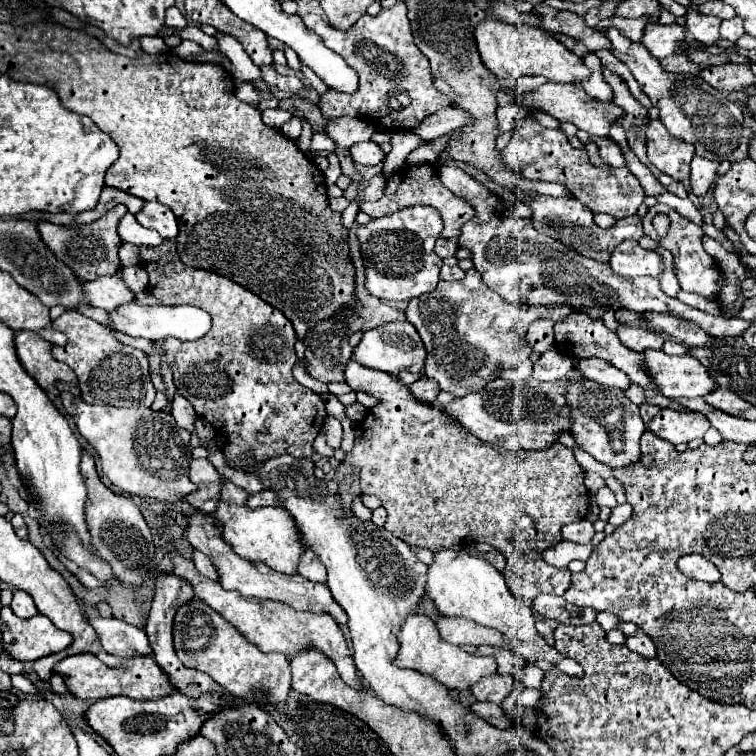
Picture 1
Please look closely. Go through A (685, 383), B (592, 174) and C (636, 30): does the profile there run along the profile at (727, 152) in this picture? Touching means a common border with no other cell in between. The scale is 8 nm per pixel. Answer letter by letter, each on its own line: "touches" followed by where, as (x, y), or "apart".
A: apart
B: apart
C: touches (621, 34)

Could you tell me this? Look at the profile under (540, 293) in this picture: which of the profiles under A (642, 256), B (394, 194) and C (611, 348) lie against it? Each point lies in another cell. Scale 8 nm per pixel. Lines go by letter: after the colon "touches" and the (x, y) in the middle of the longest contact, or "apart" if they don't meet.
A: touches (628, 275)
B: touches (460, 229)
C: touches (588, 314)

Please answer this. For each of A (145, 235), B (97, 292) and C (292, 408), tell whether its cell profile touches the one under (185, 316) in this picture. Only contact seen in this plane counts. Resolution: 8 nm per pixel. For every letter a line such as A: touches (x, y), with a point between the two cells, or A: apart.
A: apart
B: touches (122, 305)
C: touches (192, 306)

